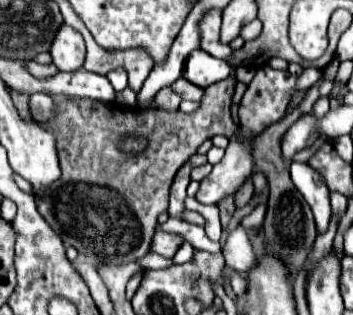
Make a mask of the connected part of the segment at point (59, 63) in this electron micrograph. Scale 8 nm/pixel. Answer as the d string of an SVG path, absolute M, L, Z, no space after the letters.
M62 24L50 46L50 56L54 66L62 72L80 70L84 64L84 54L86 54L86 46L82 34L72 26Z

